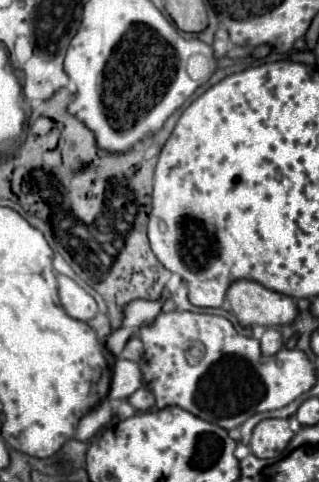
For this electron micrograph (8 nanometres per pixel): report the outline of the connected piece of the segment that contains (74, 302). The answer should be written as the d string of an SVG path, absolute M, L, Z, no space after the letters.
M58 275L58 293L60 293L60 301L62 301L64 311L72 319L88 323L98 315L98 305L94 301L94 297L88 291L84 291L70 277Z

